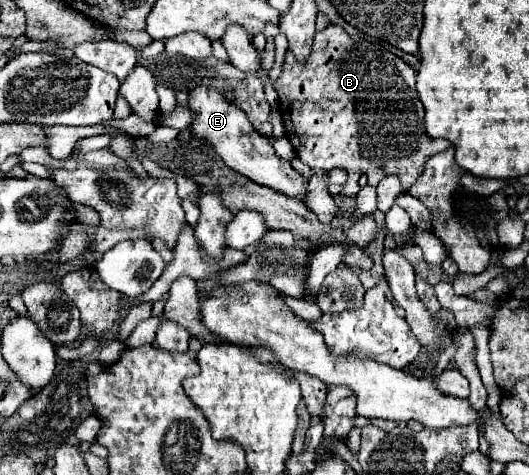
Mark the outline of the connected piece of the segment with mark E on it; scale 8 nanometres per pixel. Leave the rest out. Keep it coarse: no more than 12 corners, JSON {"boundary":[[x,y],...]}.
{"boundary":[[188,91],[190,125],[230,169],[302,199],[306,181],[278,159],[222,91]]}

